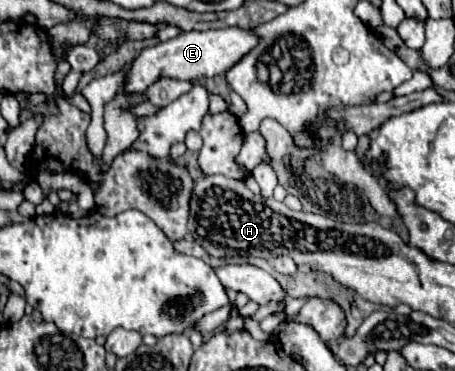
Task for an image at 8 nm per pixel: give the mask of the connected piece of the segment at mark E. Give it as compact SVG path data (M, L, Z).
M218 28L204 32L182 32L180 36L168 42L160 42L152 48L142 50L142 54L132 62L130 78L124 84L124 88L126 92L138 94L138 92L146 92L146 88L160 76L196 82L202 80L204 76L212 78L218 74L226 74L228 68L232 68L232 64L238 64L252 48L256 48L258 42L260 38L252 28Z

